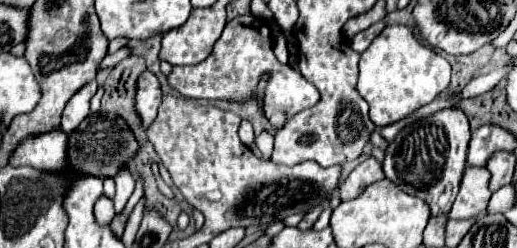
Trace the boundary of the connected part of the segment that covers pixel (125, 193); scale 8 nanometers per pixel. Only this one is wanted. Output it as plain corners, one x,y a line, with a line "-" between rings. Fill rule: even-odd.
125,169
125,171
121,171
121,177
115,179
115,183
117,183
117,195
115,195
113,203
115,203
115,211
117,211
117,215
119,215
119,213
123,213
125,205
127,205
127,201
129,201
129,197
131,197
131,193
133,193
133,189
135,189
135,179
133,179
131,173

